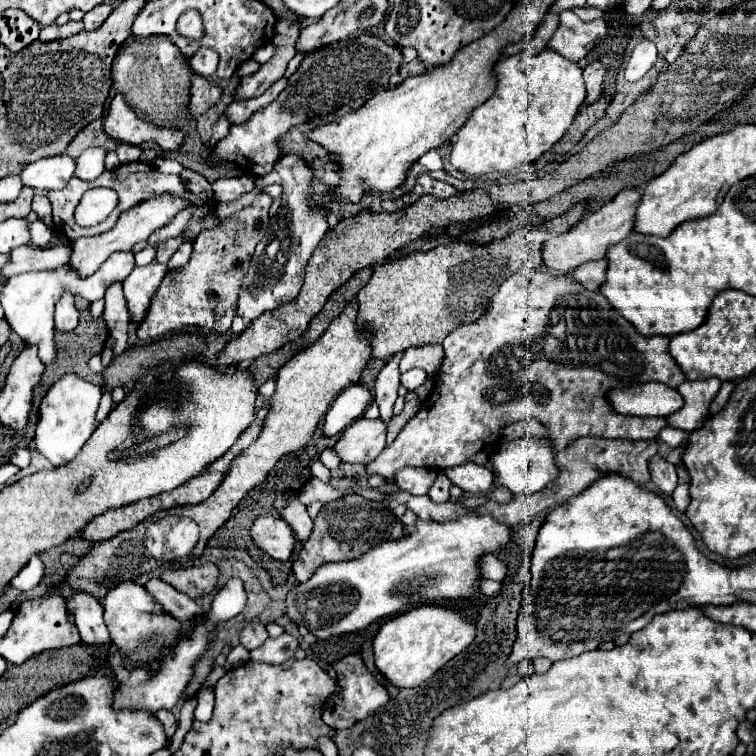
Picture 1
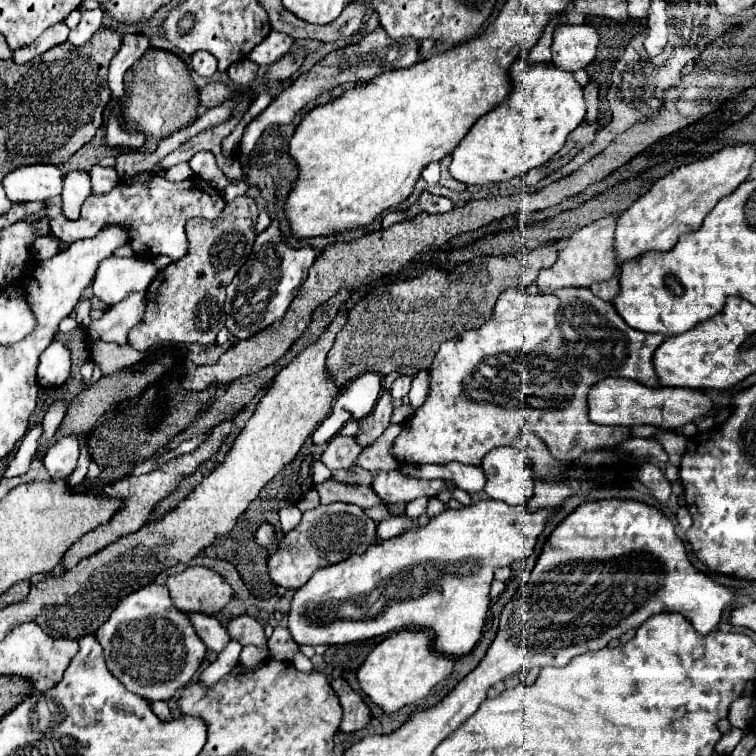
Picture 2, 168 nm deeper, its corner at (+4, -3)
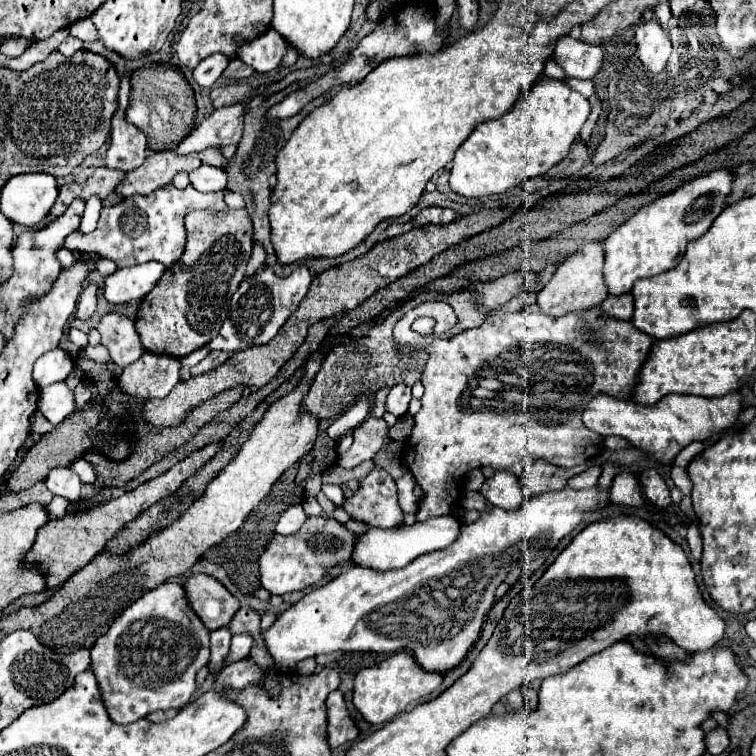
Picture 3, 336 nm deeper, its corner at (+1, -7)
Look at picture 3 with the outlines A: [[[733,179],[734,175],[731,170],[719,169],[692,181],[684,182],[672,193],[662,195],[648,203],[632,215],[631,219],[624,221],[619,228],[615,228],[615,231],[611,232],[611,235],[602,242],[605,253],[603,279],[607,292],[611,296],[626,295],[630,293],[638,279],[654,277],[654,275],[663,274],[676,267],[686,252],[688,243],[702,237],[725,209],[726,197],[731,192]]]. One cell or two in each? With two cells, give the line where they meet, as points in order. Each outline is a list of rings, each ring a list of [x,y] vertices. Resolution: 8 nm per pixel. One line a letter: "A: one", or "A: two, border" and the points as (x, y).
A: one

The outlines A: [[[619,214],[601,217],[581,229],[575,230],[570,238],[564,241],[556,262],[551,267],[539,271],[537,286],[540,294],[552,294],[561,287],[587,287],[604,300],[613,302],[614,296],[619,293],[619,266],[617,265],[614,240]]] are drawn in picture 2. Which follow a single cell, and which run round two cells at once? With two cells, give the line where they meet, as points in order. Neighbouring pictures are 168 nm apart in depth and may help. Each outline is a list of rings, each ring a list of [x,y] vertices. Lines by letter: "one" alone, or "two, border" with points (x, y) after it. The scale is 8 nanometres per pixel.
A: two, border (616, 276), (614, 275), (602, 281), (595, 281), (591, 287)

